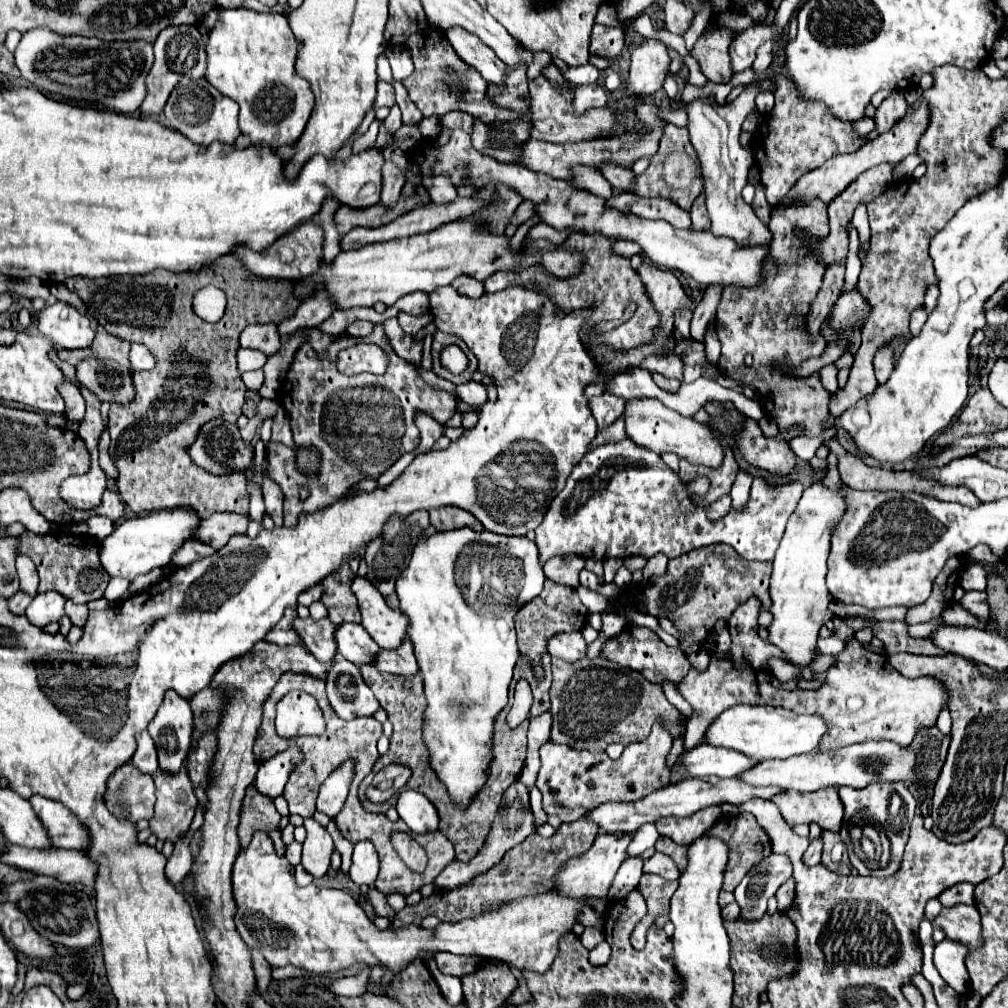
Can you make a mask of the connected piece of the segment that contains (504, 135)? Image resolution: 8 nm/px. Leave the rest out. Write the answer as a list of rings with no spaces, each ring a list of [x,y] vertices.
[[[529,116],[521,124],[501,124],[501,128],[489,128],[481,120],[475,120],[471,138],[481,154],[515,164],[521,160],[521,144],[529,138]]]

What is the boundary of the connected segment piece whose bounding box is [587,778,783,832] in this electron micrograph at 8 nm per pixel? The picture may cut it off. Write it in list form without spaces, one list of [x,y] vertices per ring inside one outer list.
[[[687,778],[687,780],[681,780],[677,784],[669,784],[665,788],[659,788],[655,792],[651,792],[649,796],[641,798],[641,800],[635,800],[633,804],[601,804],[601,808],[595,808],[593,812],[587,814],[587,818],[595,820],[601,828],[605,828],[607,832],[635,832],[639,826],[647,824],[647,822],[655,822],[663,816],[691,816],[693,812],[701,810],[701,808],[707,808],[707,806],[721,806],[721,804],[733,804],[733,806],[739,806],[747,800],[753,800],[753,798],[763,798],[763,800],[771,800],[773,796],[781,794],[783,788],[777,788],[777,786],[767,786],[767,788],[761,788],[761,786],[751,786],[751,784],[745,784],[743,780],[719,780],[717,784],[709,784],[701,778]]]

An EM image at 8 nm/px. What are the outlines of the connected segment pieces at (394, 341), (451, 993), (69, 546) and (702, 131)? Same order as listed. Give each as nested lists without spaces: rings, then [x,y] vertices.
[[[397,318],[385,320],[383,326],[385,326],[385,332],[387,332],[387,338],[389,338],[389,344],[391,344],[393,352],[399,358],[403,358],[403,360],[419,366],[421,364],[421,356],[423,356],[423,340],[416,341],[415,336],[405,334],[401,330]]]
[[[429,960],[429,962],[427,962],[427,968],[429,968],[429,972],[433,974],[433,978],[435,978],[441,994],[447,998],[449,1006],[457,1006],[457,1004],[463,1000],[461,980],[457,980],[455,976],[445,976],[445,974],[441,974],[439,968],[437,968],[437,964],[435,964],[435,960]]]
[[[23,532],[19,536],[17,554],[25,554],[35,562],[35,568],[37,568],[39,580],[41,580],[39,592],[55,590],[77,604],[87,604],[91,600],[101,598],[111,580],[99,562],[97,542],[91,538],[85,538],[85,536],[67,536],[67,534],[33,536],[33,534],[27,534],[27,538],[25,538],[25,532]]]
[[[751,84],[737,100],[733,100],[733,104],[715,106],[709,96],[701,100],[699,98],[691,100],[687,104],[687,116],[689,116],[687,130],[689,130],[691,146],[701,166],[703,194],[705,194],[705,206],[711,220],[711,232],[715,236],[727,236],[739,240],[745,246],[755,246],[755,244],[767,246],[771,240],[769,228],[755,216],[753,208],[741,200],[741,190],[747,184],[747,174],[755,160],[753,154],[741,146],[739,134],[745,116],[755,108],[757,94],[759,94],[757,84]]]

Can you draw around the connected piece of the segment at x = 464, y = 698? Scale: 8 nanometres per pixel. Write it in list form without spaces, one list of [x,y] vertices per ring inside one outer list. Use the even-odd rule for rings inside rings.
[[[459,528],[457,532],[437,532],[429,538],[421,536],[409,566],[397,578],[399,608],[411,620],[409,638],[415,646],[427,696],[423,742],[429,750],[431,768],[445,784],[449,798],[459,810],[469,808],[475,794],[487,782],[489,764],[493,762],[493,722],[507,704],[513,666],[519,658],[513,616],[517,614],[517,608],[525,604],[525,600],[531,600],[541,592],[543,582],[545,574],[535,542],[527,538],[497,536],[493,532],[479,534],[471,528]],[[471,542],[497,546],[509,556],[519,558],[523,564],[523,578],[519,582],[517,596],[509,600],[507,610],[491,618],[473,612],[455,584],[455,560],[463,546]]]

